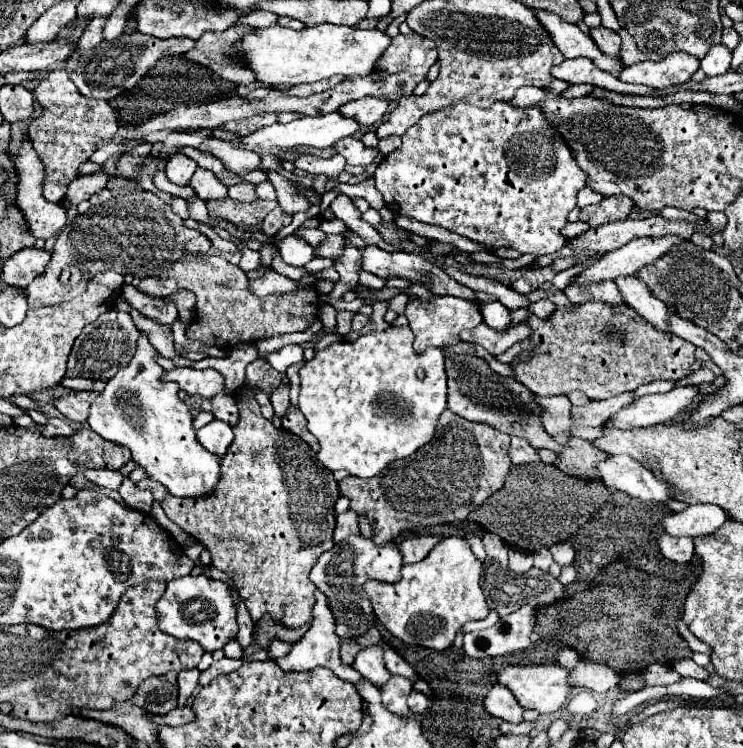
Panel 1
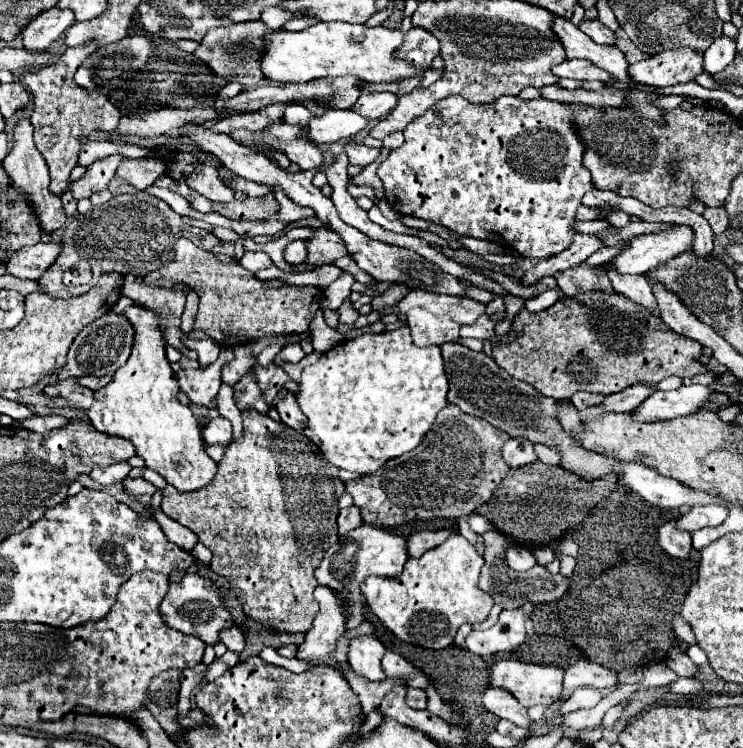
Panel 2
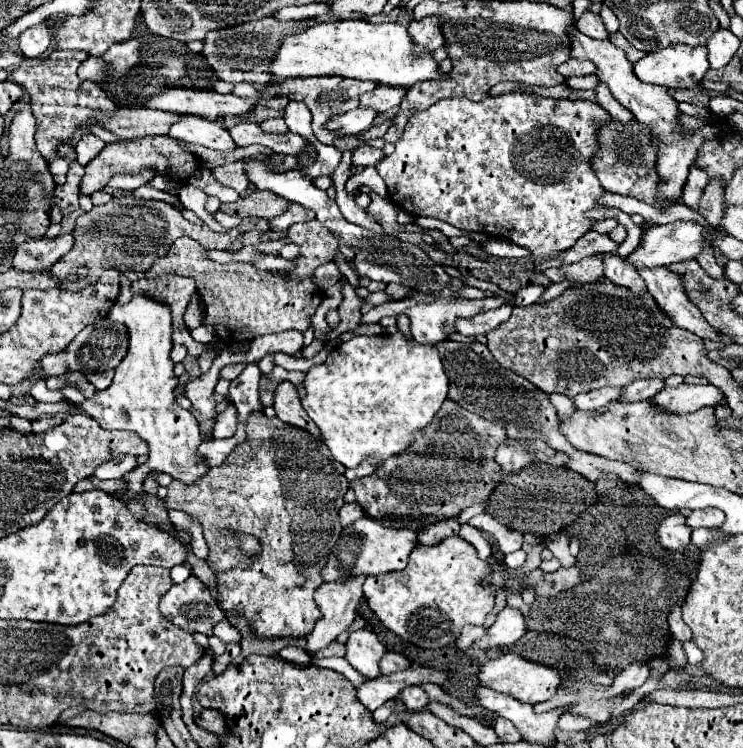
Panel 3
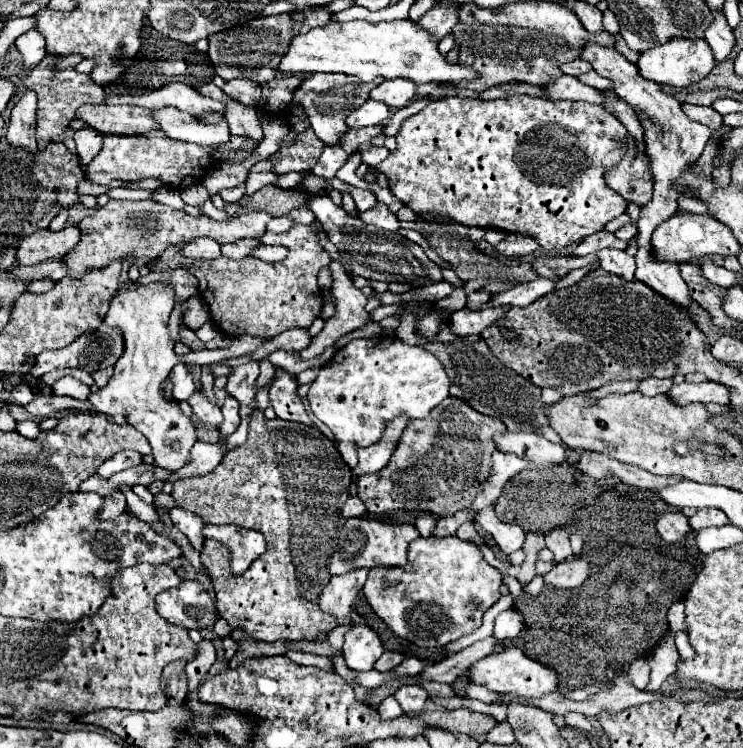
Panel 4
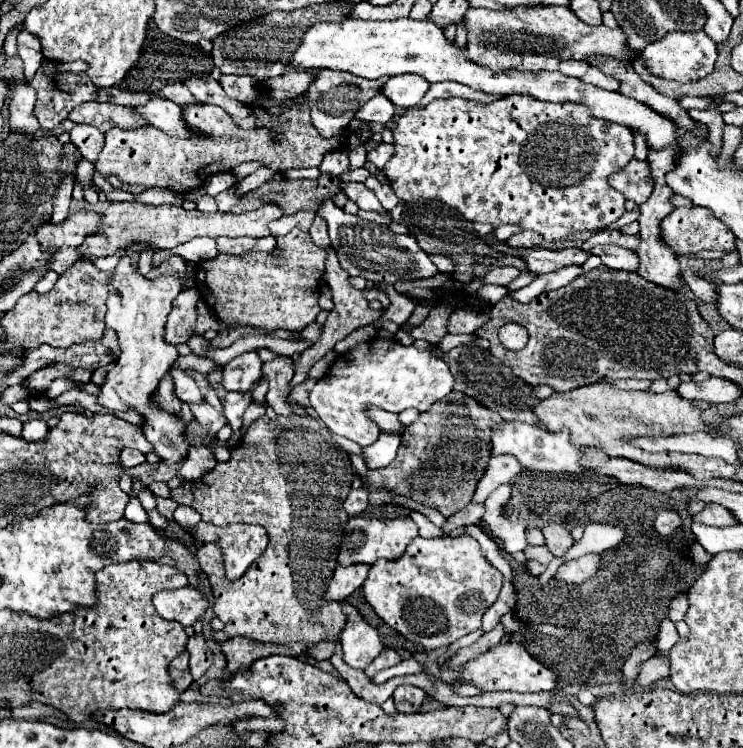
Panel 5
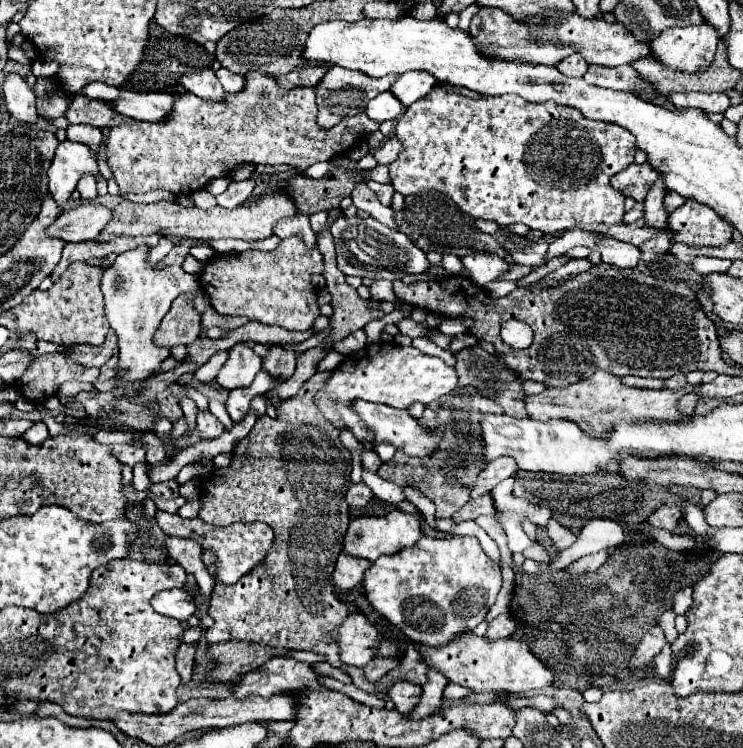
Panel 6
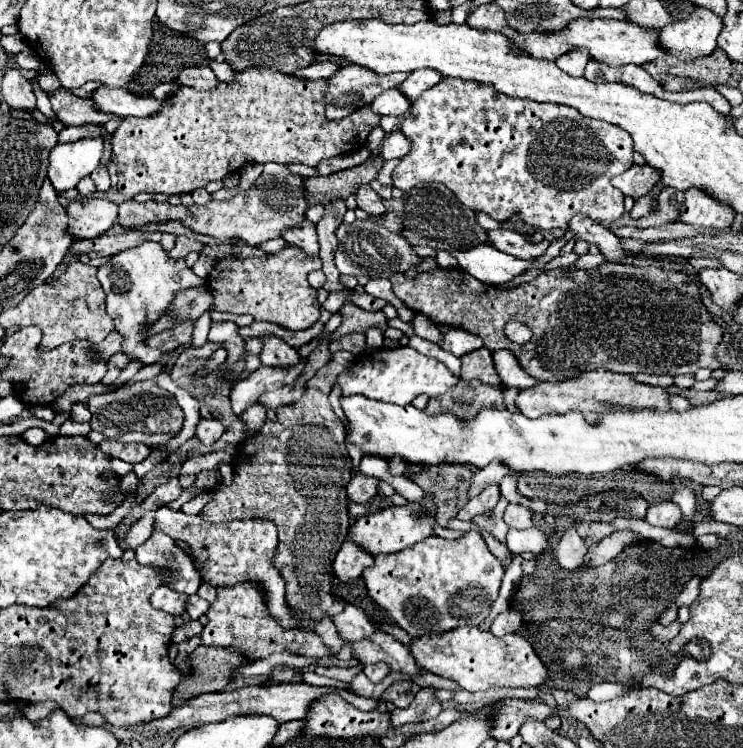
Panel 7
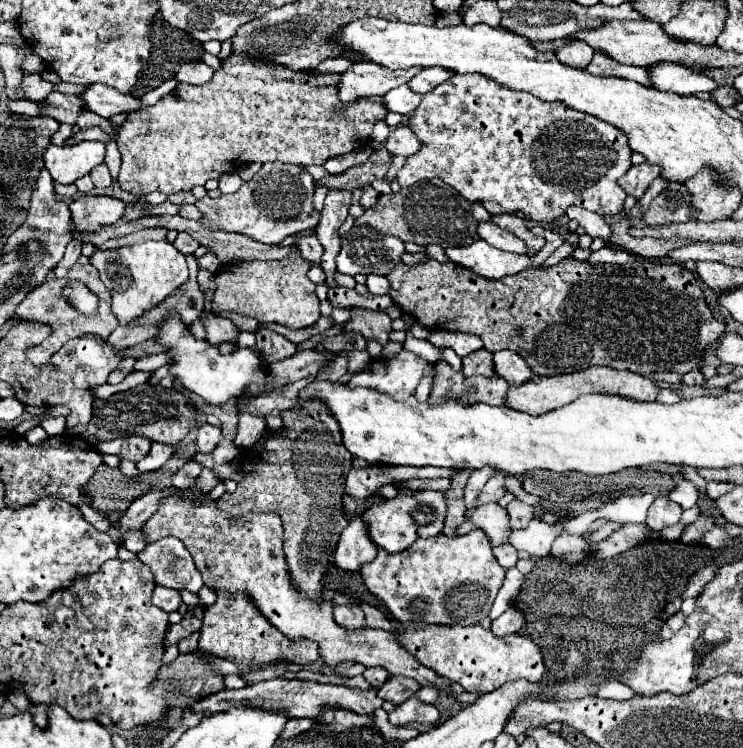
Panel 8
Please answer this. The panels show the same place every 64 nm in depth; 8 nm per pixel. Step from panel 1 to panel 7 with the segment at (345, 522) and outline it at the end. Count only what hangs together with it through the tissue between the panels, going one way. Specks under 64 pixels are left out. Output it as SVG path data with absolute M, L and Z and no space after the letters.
M362 472L354 474L352 480L348 482L348 488L346 488L348 498L354 500L354 502L358 502L358 504L368 502L376 494L376 490L378 490L378 482L380 480L374 478L374 476L366 476Z

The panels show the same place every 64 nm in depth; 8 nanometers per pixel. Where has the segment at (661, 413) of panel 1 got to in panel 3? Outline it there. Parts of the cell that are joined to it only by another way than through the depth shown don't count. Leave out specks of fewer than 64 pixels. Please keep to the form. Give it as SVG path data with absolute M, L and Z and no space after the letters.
M680 384L676 388L664 388L652 402L666 412L686 414L702 406L724 402L724 392L712 384Z

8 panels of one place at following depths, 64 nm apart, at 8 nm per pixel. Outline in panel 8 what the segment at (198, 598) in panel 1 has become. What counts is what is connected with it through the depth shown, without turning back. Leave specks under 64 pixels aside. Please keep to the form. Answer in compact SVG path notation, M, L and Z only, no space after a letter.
M156 586L154 588L154 594L152 594L152 604L158 606L160 610L164 612L174 612L178 610L182 598L176 590L170 590L170 588L164 588L164 586Z

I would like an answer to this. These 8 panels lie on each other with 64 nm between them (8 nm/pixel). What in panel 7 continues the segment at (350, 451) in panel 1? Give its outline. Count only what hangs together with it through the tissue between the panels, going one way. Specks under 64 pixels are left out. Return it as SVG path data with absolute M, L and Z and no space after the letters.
M400 346L394 350L378 350L374 354L364 352L362 358L356 358L348 372L342 372L336 384L342 388L342 394L364 394L376 400L388 400L400 406L410 404L418 394L428 394L430 398L444 394L448 388L456 384L458 376L454 376L442 362L436 358L428 358L410 346Z

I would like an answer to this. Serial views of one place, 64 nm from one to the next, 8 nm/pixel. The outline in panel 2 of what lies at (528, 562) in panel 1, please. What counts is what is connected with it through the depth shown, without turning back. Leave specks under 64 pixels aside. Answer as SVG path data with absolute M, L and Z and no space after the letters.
M514 546L506 552L506 562L512 570L528 570L534 566L534 556L524 546Z

